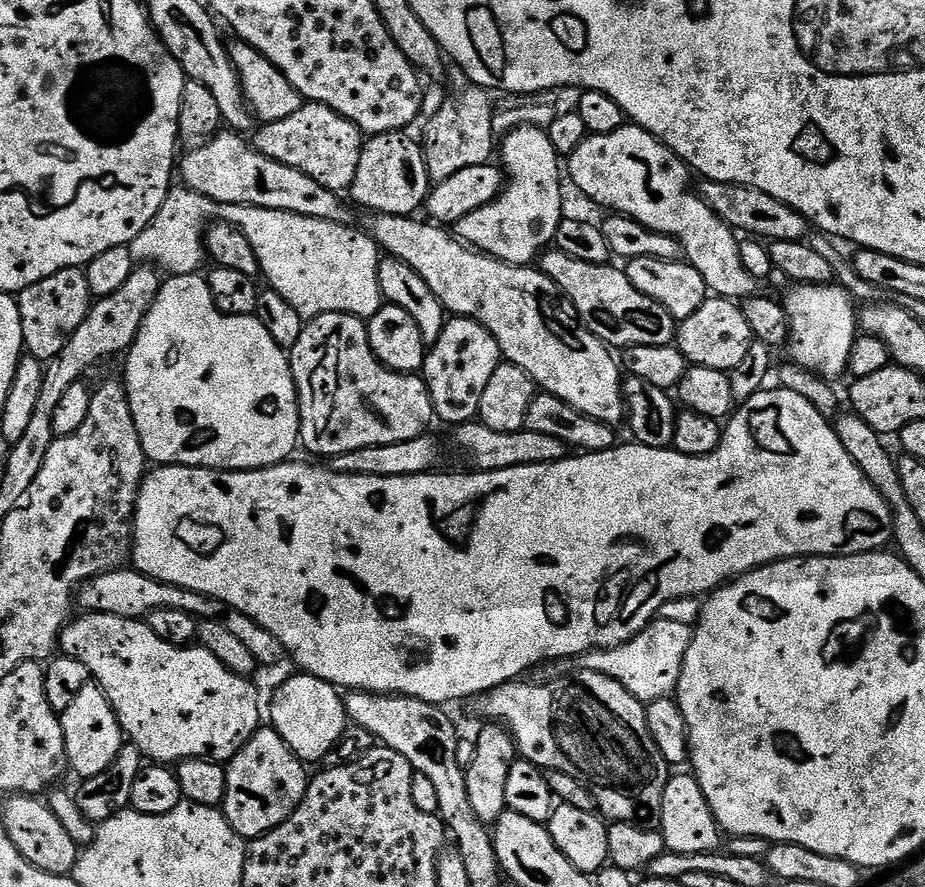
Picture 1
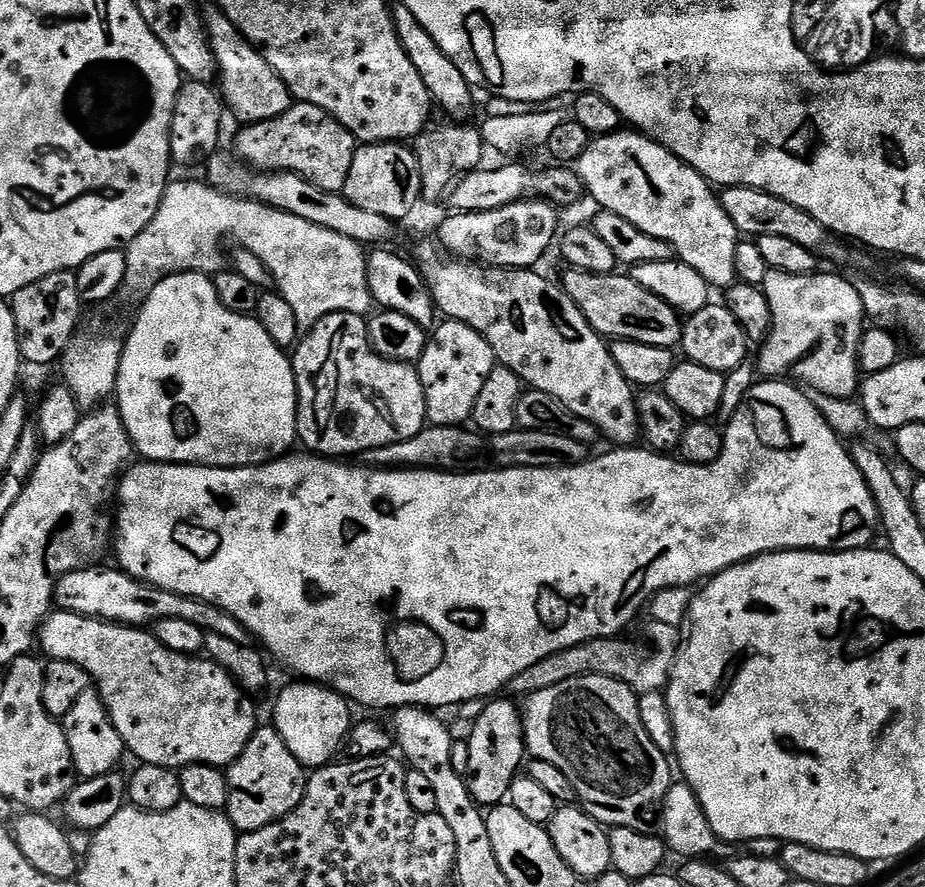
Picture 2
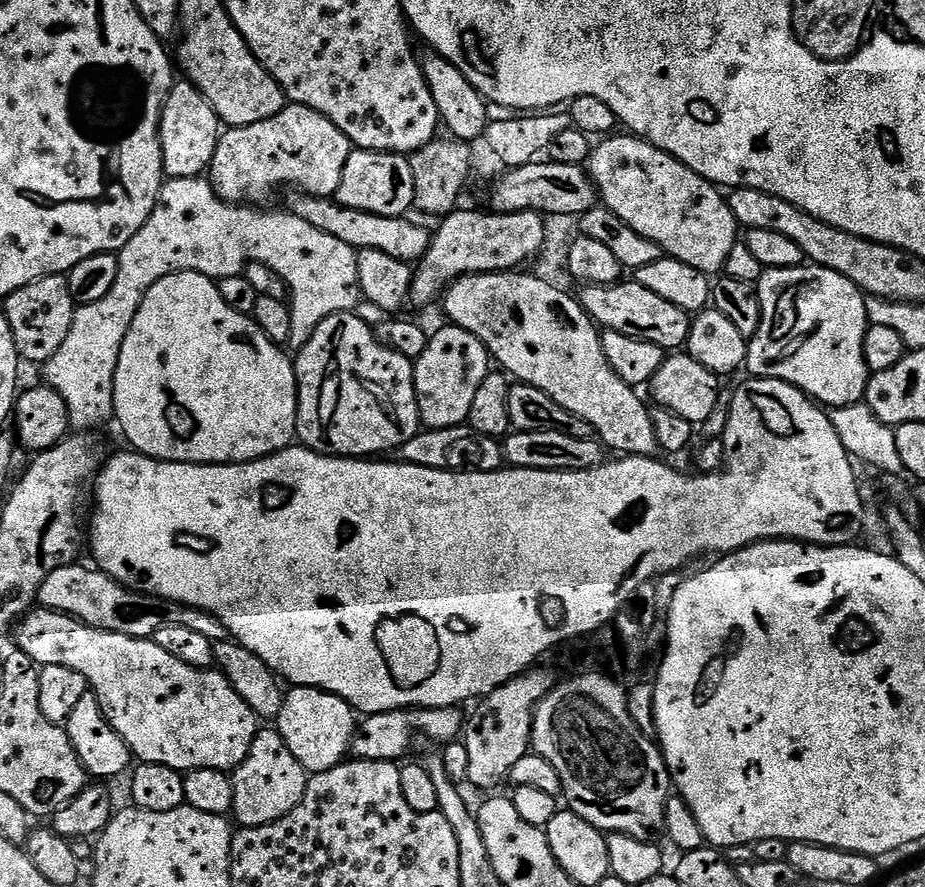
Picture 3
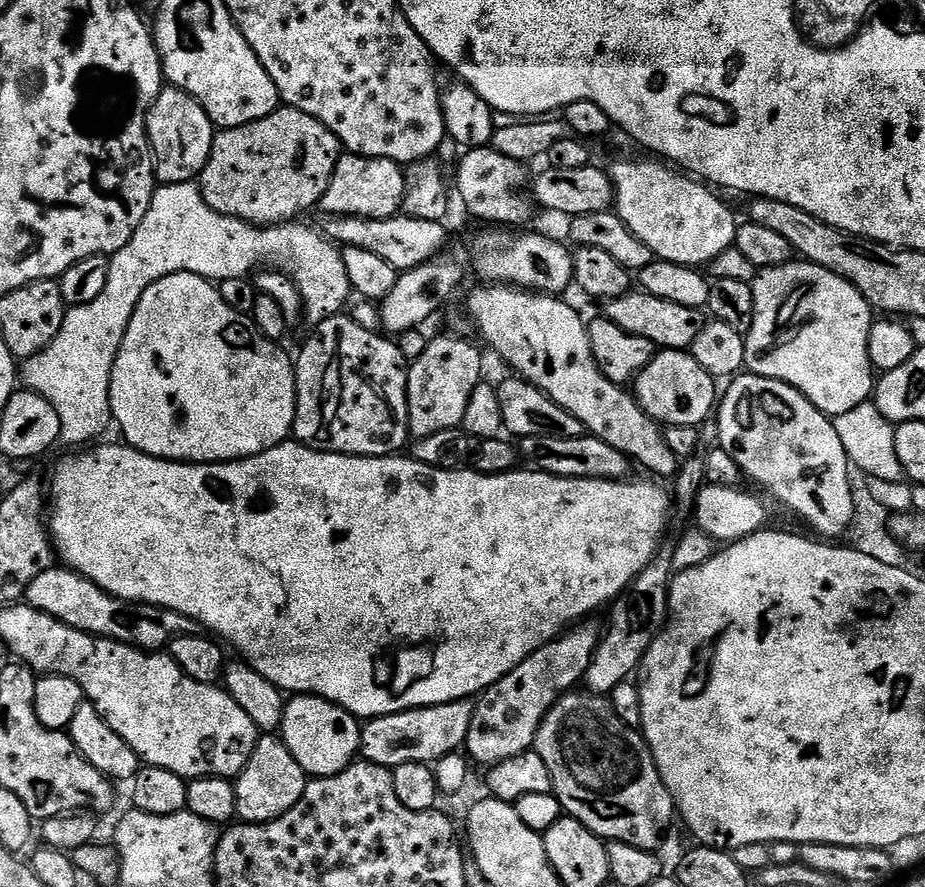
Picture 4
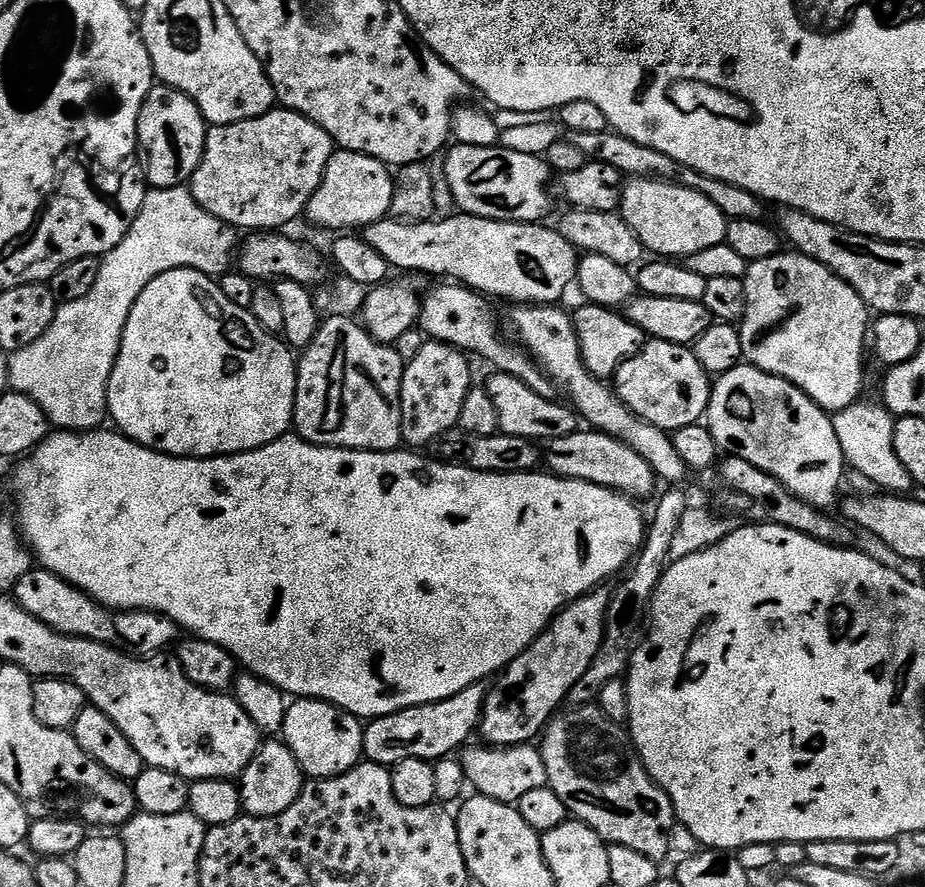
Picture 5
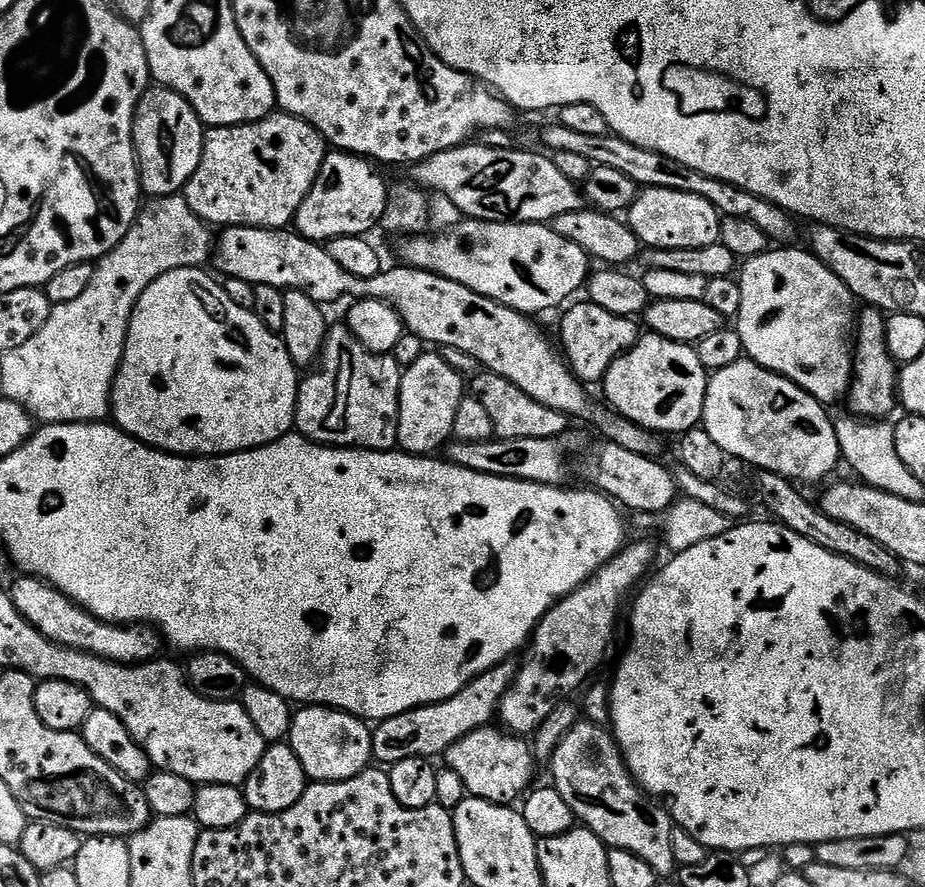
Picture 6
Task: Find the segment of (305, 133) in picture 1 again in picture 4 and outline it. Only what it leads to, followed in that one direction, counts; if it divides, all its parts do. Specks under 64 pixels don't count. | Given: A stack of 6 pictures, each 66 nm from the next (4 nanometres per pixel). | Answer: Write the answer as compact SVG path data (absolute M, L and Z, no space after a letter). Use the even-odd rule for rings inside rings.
M281 106L276 109L274 114L270 114L266 118L262 118L258 122L250 122L246 126L238 126L237 128L226 128L217 131L212 138L212 149L210 150L210 158L206 162L204 171L198 177L198 187L200 193L206 198L206 202L210 206L210 210L218 210L218 214L226 214L233 216L239 220L244 220L247 224L257 226L271 226L273 224L282 224L285 222L295 221L303 212L308 212L313 207L319 205L320 199L326 194L326 186L330 186L330 178L334 178L334 166L338 166L342 155L342 145L340 139L333 134L326 126L322 126L322 122L318 122L318 118L310 118L310 114L302 114L302 110L297 108L289 108Z

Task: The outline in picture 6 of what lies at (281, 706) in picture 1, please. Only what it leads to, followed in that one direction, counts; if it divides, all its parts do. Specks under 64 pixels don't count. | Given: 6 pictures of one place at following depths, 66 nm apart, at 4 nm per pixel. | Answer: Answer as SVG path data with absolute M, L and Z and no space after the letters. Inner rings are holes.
M304 706L293 715L290 743L294 754L298 754L298 762L306 770L309 781L327 782L329 780L349 780L363 772L373 763L372 728L358 716L351 716L349 712L340 712L337 708L323 706Z

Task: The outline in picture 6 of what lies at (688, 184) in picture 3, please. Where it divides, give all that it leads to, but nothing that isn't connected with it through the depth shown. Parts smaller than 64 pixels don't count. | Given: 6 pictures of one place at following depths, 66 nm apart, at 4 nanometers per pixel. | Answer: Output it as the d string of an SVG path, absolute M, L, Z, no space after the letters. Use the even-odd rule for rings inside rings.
M645 188L626 213L626 223L641 245L666 250L694 250L720 243L721 214L698 194L682 194L682 190Z

